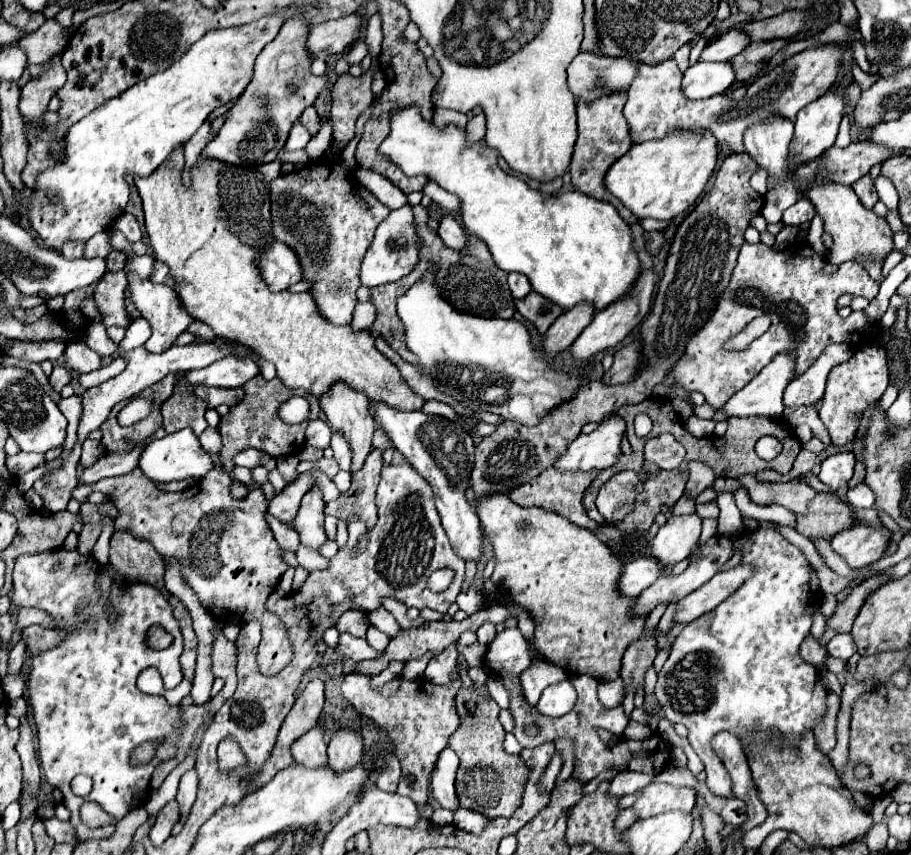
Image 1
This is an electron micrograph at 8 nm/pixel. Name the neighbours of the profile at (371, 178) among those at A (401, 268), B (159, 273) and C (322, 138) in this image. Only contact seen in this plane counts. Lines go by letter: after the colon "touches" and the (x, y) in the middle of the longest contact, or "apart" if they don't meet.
A: touches (399, 207)
B: apart
C: apart

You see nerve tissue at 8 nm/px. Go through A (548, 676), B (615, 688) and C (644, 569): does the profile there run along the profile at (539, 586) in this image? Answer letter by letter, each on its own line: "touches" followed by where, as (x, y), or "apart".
A: touches (558, 666)
B: touches (608, 680)
C: touches (618, 584)

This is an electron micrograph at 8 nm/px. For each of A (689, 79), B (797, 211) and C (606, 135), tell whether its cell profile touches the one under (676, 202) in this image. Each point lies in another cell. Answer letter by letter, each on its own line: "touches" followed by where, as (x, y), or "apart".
A: apart
B: apart
C: touches (614, 194)

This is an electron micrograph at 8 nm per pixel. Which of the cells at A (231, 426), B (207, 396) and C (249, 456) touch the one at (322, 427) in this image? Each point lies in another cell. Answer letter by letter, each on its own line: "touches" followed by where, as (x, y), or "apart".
A: touches (307, 427)
B: apart
C: apart

